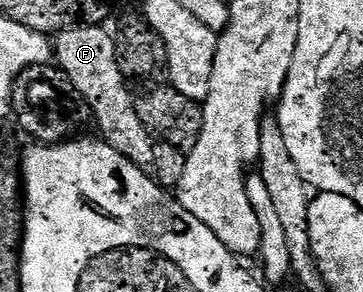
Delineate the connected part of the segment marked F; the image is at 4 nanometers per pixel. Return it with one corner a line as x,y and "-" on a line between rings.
74,25
54,37
54,61
67,75
78,95
88,104
88,112
100,128
99,136
118,155
126,155
130,163
148,171
154,163
156,141
151,131
138,119
136,97
131,93
129,82
124,80
118,67
116,38
107,28
99,25

